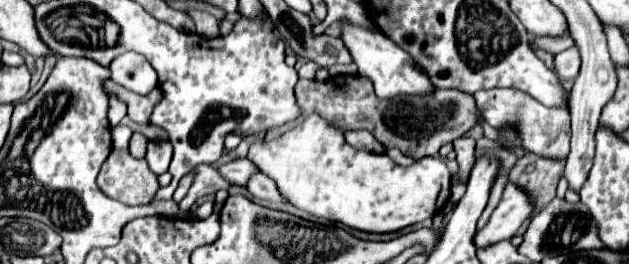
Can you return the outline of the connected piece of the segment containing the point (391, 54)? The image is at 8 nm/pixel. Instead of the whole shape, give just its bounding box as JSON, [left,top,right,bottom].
[339,18,433,98]

